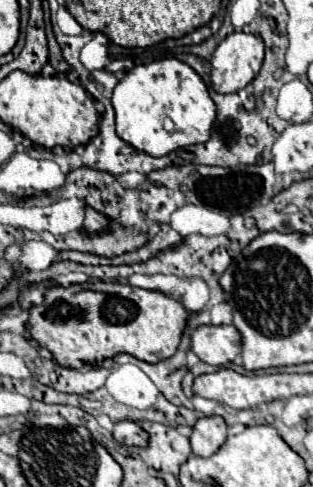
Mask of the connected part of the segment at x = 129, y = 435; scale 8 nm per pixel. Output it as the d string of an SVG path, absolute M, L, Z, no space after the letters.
M118 421L112 431L114 439L124 445L146 445L148 435L142 427L138 427L134 421Z

